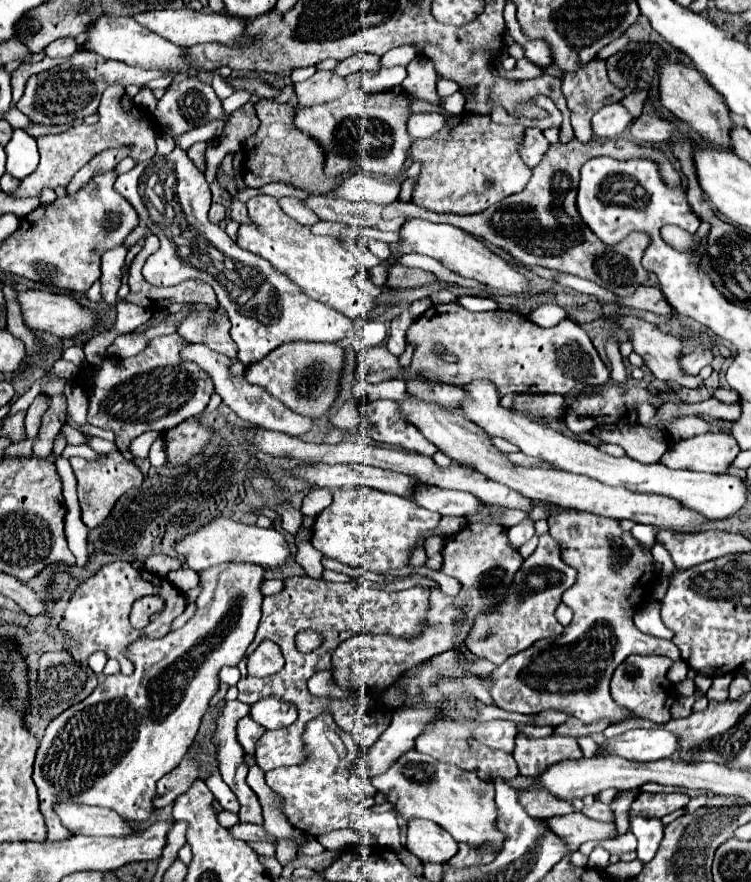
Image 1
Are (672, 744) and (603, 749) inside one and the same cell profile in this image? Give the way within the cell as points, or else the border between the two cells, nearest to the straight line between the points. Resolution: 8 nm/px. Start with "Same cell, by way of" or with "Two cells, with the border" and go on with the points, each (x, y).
Same cell, by way of (670, 743)

